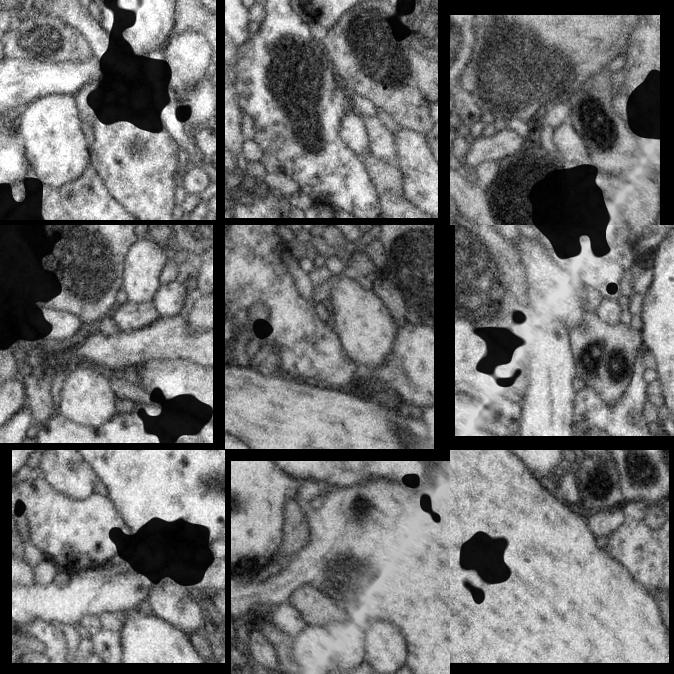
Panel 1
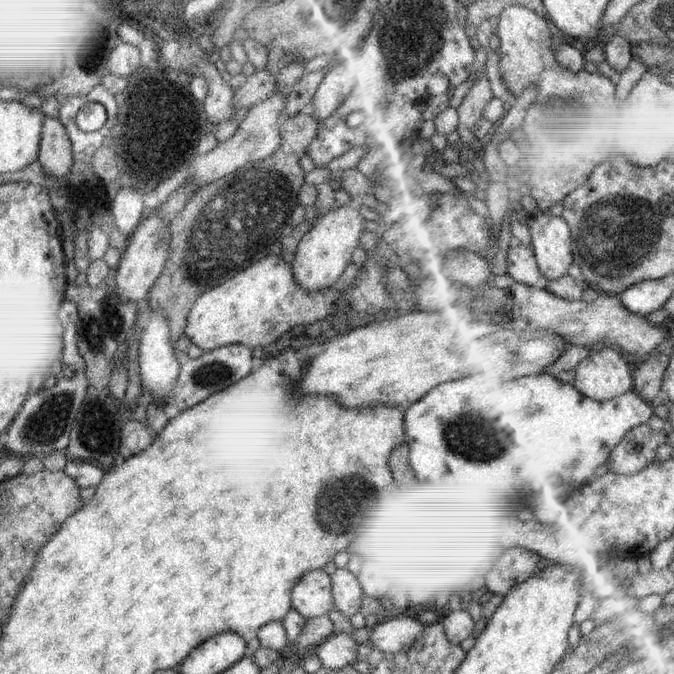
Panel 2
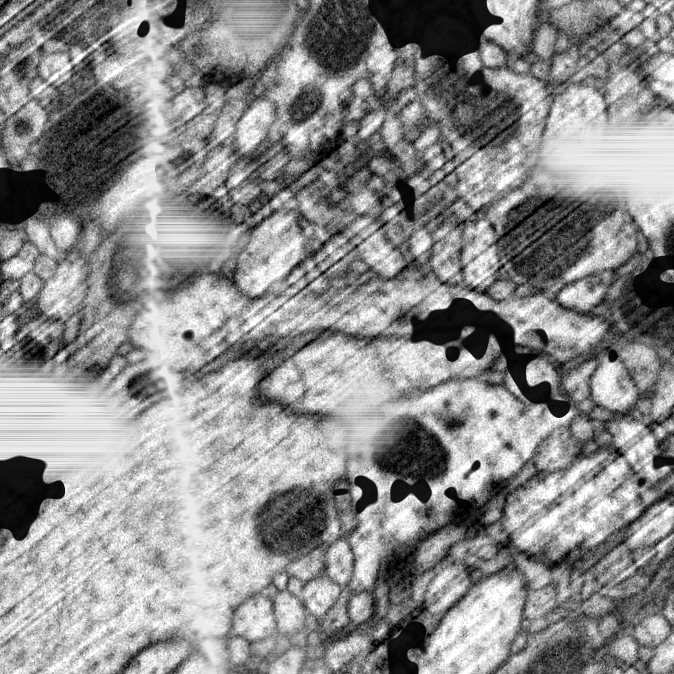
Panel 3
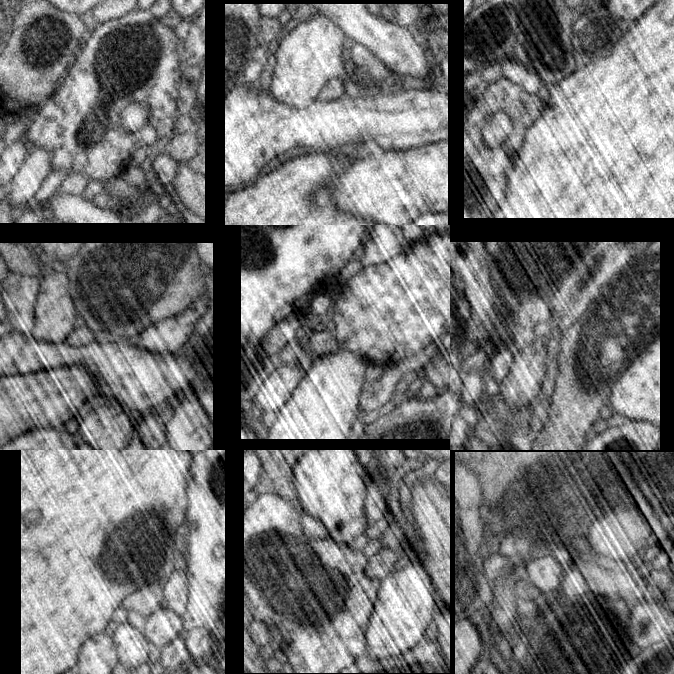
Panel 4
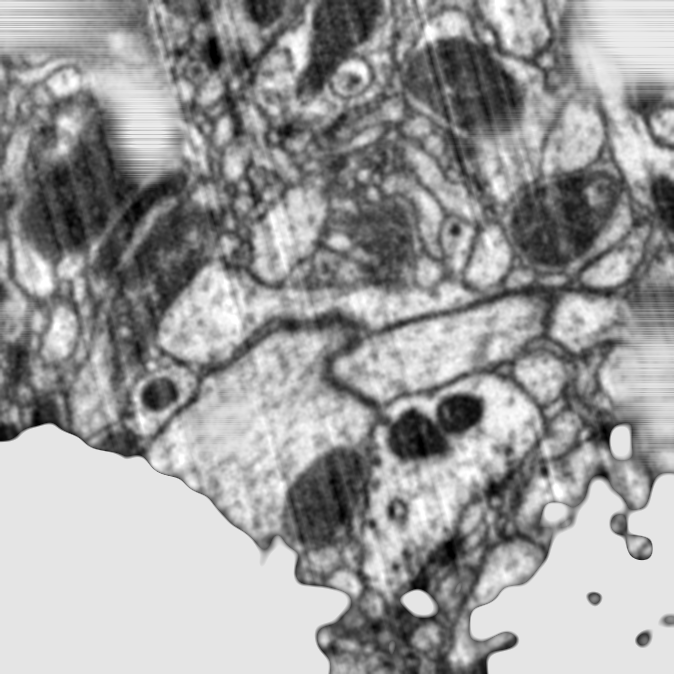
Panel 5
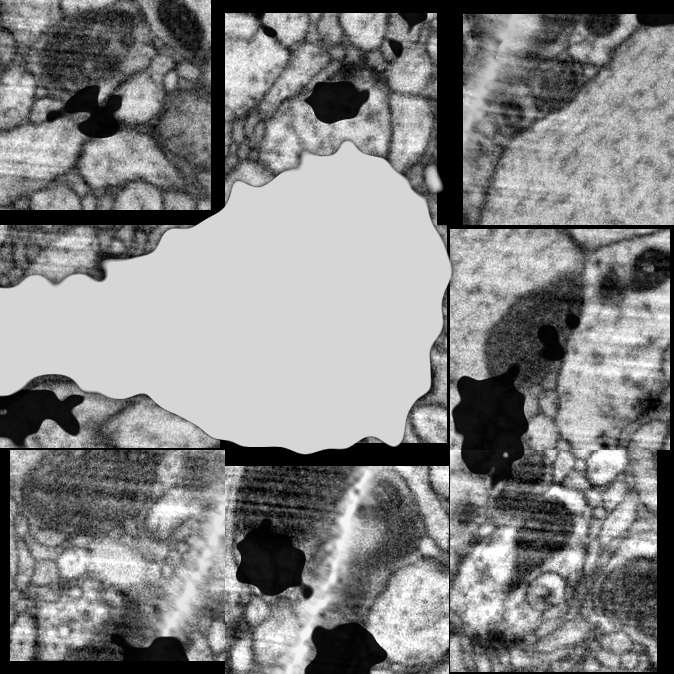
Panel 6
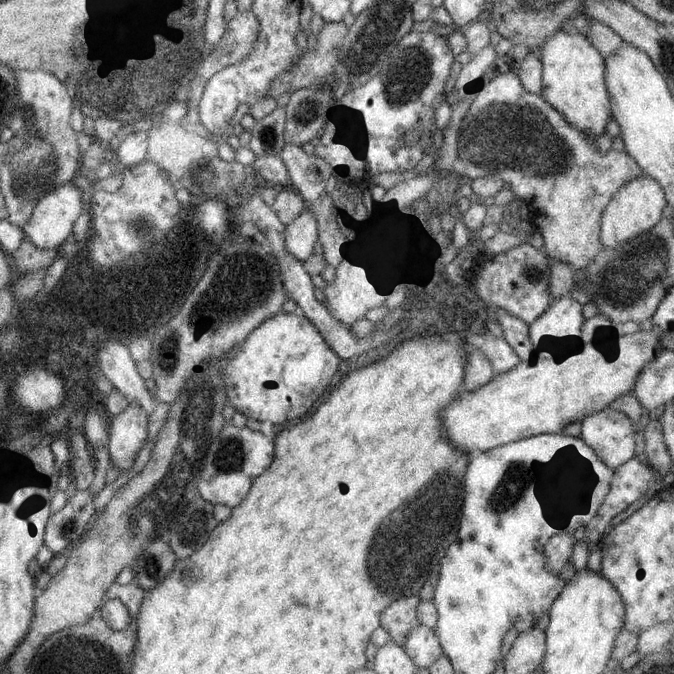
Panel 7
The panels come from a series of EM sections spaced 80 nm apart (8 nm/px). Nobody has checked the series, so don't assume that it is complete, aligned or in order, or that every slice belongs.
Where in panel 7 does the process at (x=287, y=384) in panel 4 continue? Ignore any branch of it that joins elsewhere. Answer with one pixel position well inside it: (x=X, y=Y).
(x=526, y=655)

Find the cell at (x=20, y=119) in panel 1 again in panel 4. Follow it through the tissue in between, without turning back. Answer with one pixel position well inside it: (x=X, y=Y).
(x=404, y=608)

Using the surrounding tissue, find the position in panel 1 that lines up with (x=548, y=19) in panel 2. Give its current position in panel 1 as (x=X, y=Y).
(x=159, y=50)

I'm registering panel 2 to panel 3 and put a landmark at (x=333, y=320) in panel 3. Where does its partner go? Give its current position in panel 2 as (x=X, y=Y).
(x=397, y=302)

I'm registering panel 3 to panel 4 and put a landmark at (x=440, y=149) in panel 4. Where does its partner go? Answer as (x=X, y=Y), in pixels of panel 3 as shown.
(x=404, y=339)

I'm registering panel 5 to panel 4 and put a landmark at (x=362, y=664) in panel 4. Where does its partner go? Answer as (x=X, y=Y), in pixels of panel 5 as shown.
(x=540, y=175)

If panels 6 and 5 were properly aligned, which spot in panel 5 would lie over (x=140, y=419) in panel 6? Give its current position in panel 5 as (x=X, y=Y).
(x=388, y=352)

